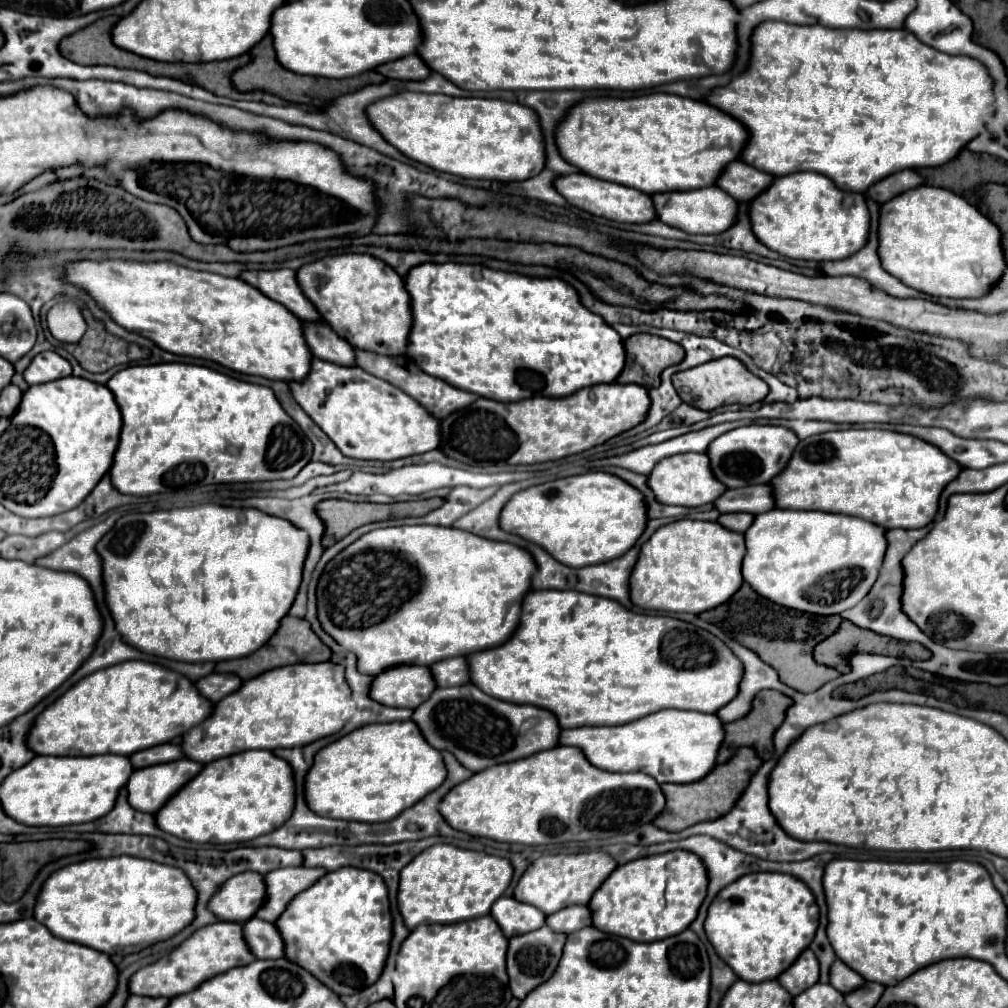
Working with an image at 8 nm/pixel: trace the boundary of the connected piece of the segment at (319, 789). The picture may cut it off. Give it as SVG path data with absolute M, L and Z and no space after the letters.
M413 721L363 725L317 751L305 775L305 801L313 813L321 813L323 817L381 823L421 801L445 777L447 769L439 751L423 739Z

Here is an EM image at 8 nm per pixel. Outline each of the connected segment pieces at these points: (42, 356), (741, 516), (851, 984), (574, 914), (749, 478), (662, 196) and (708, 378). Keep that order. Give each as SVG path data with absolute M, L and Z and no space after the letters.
M55 351L39 353L31 361L27 371L23 373L23 377L29 385L41 385L41 383L49 383L49 381L63 379L63 377L69 377L69 375L71 375L69 361L63 359L61 355L57 355Z
M727 513L727 515L719 515L717 523L723 525L725 529L729 531L735 531L735 533L745 533L749 529L749 525L753 523L753 515L749 513Z
M835 961L831 967L831 985L839 989L841 993L851 993L853 989L859 989L865 985L865 979L859 977L851 967L847 967L843 961Z
M571 905L547 917L547 925L559 933L573 933L591 925L589 905Z
M745 425L717 437L717 441L713 441L713 445L709 445L705 453L709 457L709 465L715 479L731 489L731 487L769 483L779 471L785 469L797 443L799 443L797 435L785 427Z
M711 185L709 189L691 189L691 191L677 191L677 193L655 193L651 195L653 207L657 209L657 219L665 225L677 227L685 233L697 233L697 235L709 235L709 233L723 233L729 229L737 215L737 203L733 197L729 197L723 189L717 185Z
M721 357L721 359L713 359L705 365L693 367L689 371L681 371L673 377L673 385L679 393L679 397L703 411L713 411L721 405L751 405L757 401L763 401L769 393L769 385L763 379L757 379L753 373L749 373L749 369L733 357Z

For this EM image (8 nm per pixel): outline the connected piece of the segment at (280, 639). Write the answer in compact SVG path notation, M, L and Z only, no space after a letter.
M283 617L279 629L275 631L275 635L269 639L267 645L263 645L261 649L257 649L253 655L247 655L243 659L235 659L235 661L219 661L215 665L215 671L219 673L235 673L237 677L251 679L255 675L261 675L267 669L273 667L281 667L281 665L293 665L293 663L321 663L321 661L329 661L331 657L331 649L327 645L323 645L317 635L311 631L309 623L305 619L299 617Z

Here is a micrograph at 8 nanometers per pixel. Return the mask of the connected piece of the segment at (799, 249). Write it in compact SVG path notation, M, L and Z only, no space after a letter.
M789 173L789 177L773 177L771 185L749 203L749 219L755 237L769 249L791 259L839 261L857 253L867 243L869 209L861 193L837 189L829 177L817 173Z

